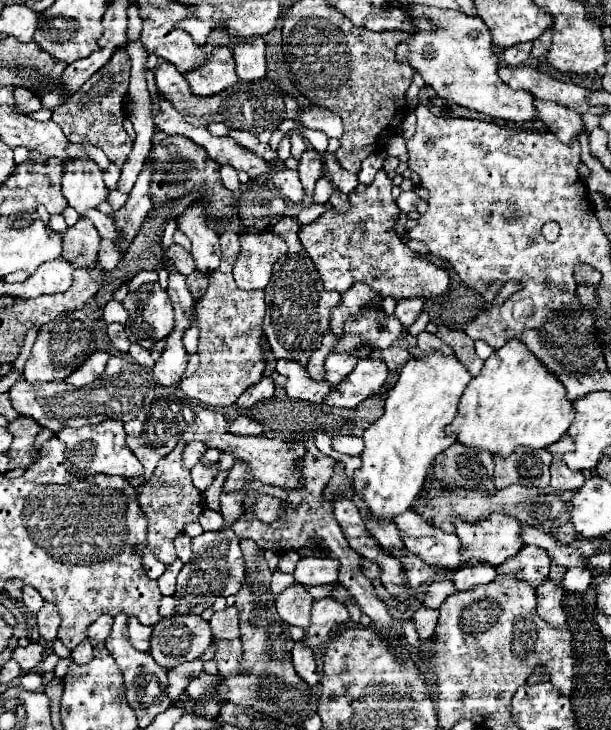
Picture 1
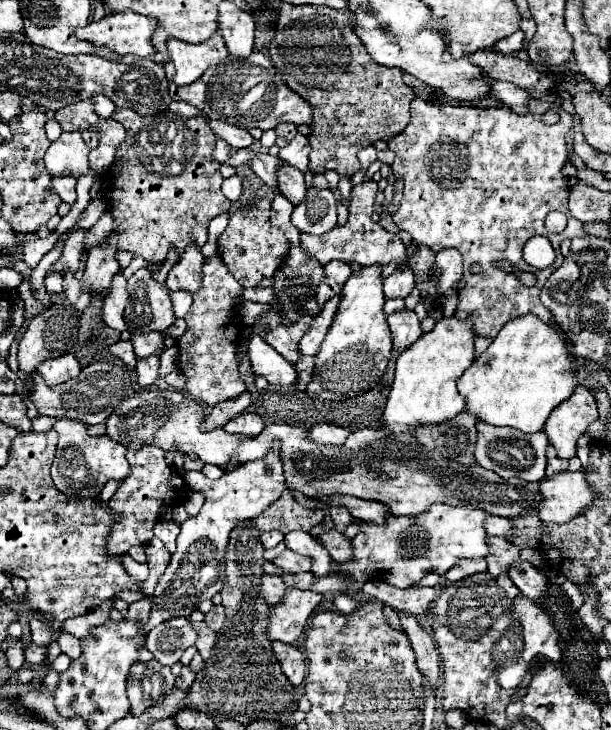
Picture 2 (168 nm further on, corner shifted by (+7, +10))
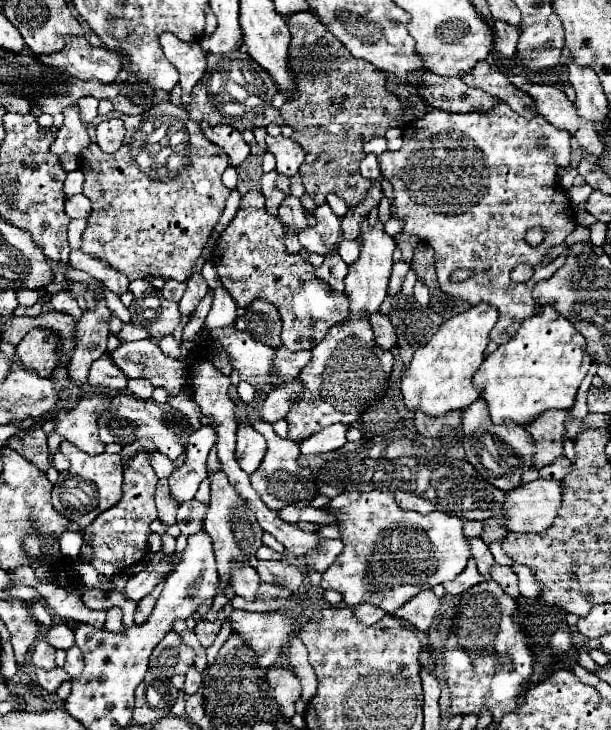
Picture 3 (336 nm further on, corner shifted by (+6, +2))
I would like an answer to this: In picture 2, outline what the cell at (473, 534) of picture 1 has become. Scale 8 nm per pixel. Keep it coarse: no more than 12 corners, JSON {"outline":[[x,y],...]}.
{"outline":[[433,504],[363,522],[357,582],[407,588],[461,558],[489,556],[487,512]]}

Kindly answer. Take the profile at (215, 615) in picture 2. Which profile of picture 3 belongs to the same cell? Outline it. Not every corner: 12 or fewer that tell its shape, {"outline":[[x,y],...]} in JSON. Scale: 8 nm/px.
{"outline":[[200,620],[194,628],[204,648],[212,646],[220,620]]}

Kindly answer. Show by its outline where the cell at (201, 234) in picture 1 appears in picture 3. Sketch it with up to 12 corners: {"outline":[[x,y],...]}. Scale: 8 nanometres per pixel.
{"outline":[[202,274],[188,280],[180,300],[184,316],[196,310],[198,302],[208,294]]}

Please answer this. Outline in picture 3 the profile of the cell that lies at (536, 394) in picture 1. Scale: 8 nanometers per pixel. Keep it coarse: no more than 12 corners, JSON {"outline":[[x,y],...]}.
{"outline":[[554,308],[526,318],[474,384],[494,424],[572,408],[592,362]]}

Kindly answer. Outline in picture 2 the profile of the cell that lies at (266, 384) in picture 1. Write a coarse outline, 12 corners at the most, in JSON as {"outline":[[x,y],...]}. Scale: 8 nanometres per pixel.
{"outline":[[247,390],[233,400],[217,404],[207,416],[203,430],[223,426],[251,404]]}

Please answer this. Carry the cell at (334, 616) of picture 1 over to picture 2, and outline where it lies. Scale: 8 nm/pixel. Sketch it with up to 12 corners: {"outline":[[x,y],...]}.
{"outline":[[289,588],[271,608],[269,640],[293,644],[323,594]]}

